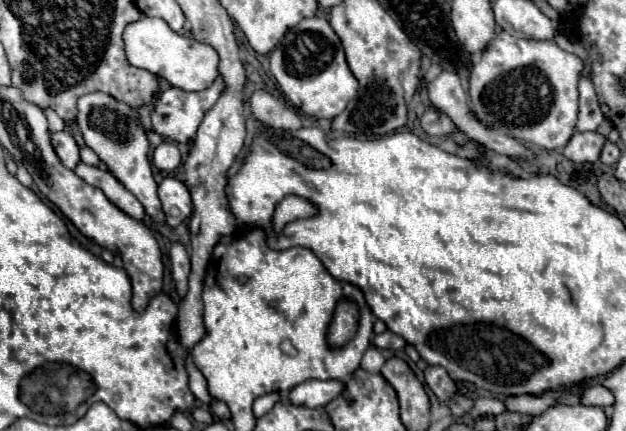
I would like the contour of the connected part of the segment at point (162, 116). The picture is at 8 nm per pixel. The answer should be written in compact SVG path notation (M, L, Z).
M220 80L202 92L184 92L180 88L164 90L152 112L152 126L164 140L188 142L194 138L204 114L216 104Z

